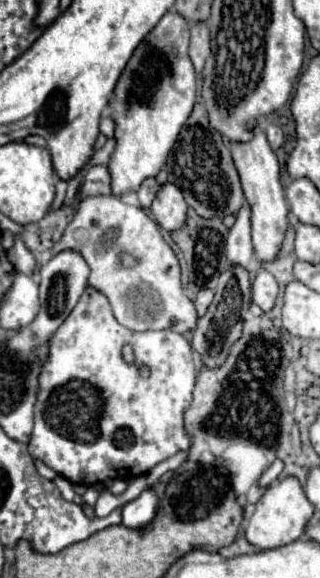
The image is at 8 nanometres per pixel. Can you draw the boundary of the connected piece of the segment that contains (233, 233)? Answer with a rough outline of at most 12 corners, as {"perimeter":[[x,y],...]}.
{"perimeter":[[251,207],[235,213],[227,261],[253,267]]}

